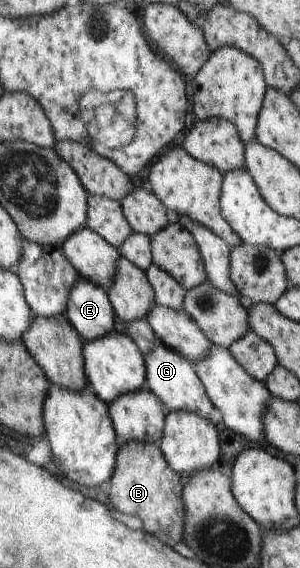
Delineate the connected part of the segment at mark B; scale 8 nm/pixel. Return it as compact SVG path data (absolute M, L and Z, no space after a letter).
M130 440L118 450L115 460L116 465L112 477L109 479L110 492L108 494L114 509L117 509L120 513L136 515L136 517L142 519L143 530L149 534L155 535L157 531L163 531L174 541L181 542L185 516L182 499L184 479L166 463L158 443Z

